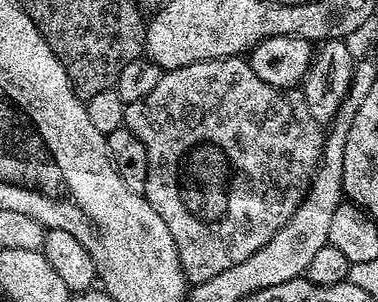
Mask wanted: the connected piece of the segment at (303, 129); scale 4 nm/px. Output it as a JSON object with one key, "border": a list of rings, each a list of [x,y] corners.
{"border":[[[244,57],[202,60],[180,69],[165,71],[158,85],[146,97],[125,106],[123,126],[131,130],[146,149],[148,176],[142,194],[154,213],[166,221],[166,229],[170,229],[170,237],[174,237],[184,277],[189,284],[210,281],[210,277],[218,277],[218,273],[230,269],[228,263],[232,263],[232,255],[228,255],[228,239],[216,239],[216,235],[204,227],[204,222],[196,223],[196,219],[192,219],[192,215],[180,207],[180,195],[176,195],[182,164],[192,148],[196,147],[196,139],[216,139],[220,147],[228,147],[232,163],[236,163],[240,171],[248,171],[256,183],[292,187],[292,183],[300,179],[300,187],[308,187],[312,183],[308,171],[316,170],[312,168],[312,123],[308,123],[310,113],[304,115],[307,110],[307,101],[299,90],[281,89],[267,84],[262,81],[262,77],[258,77],[251,62]]]}

